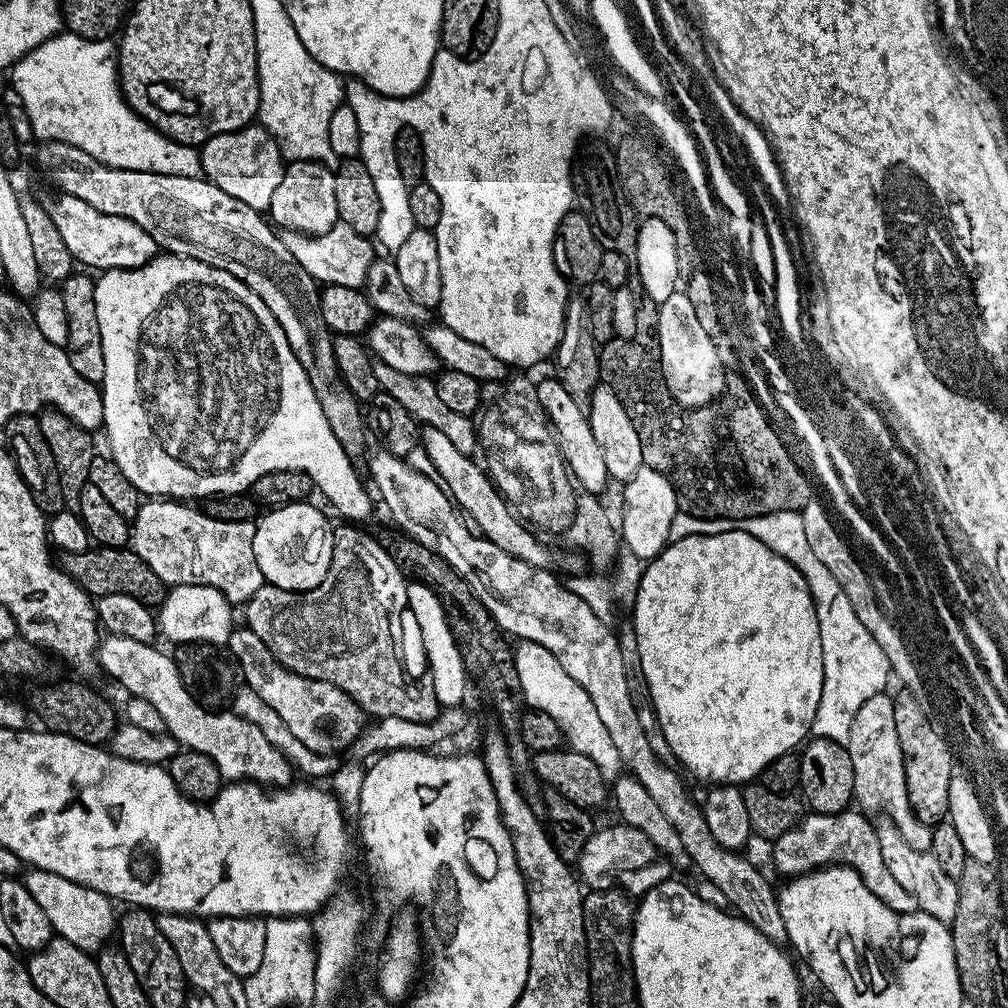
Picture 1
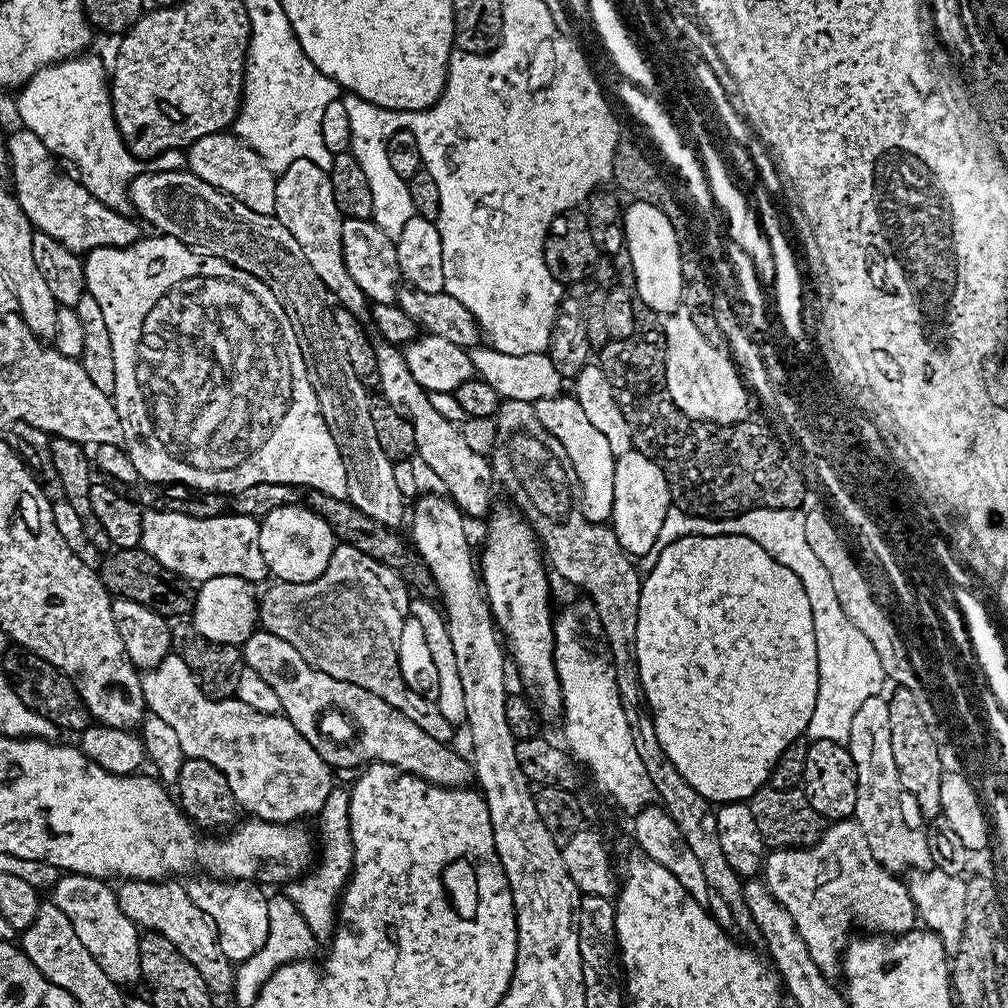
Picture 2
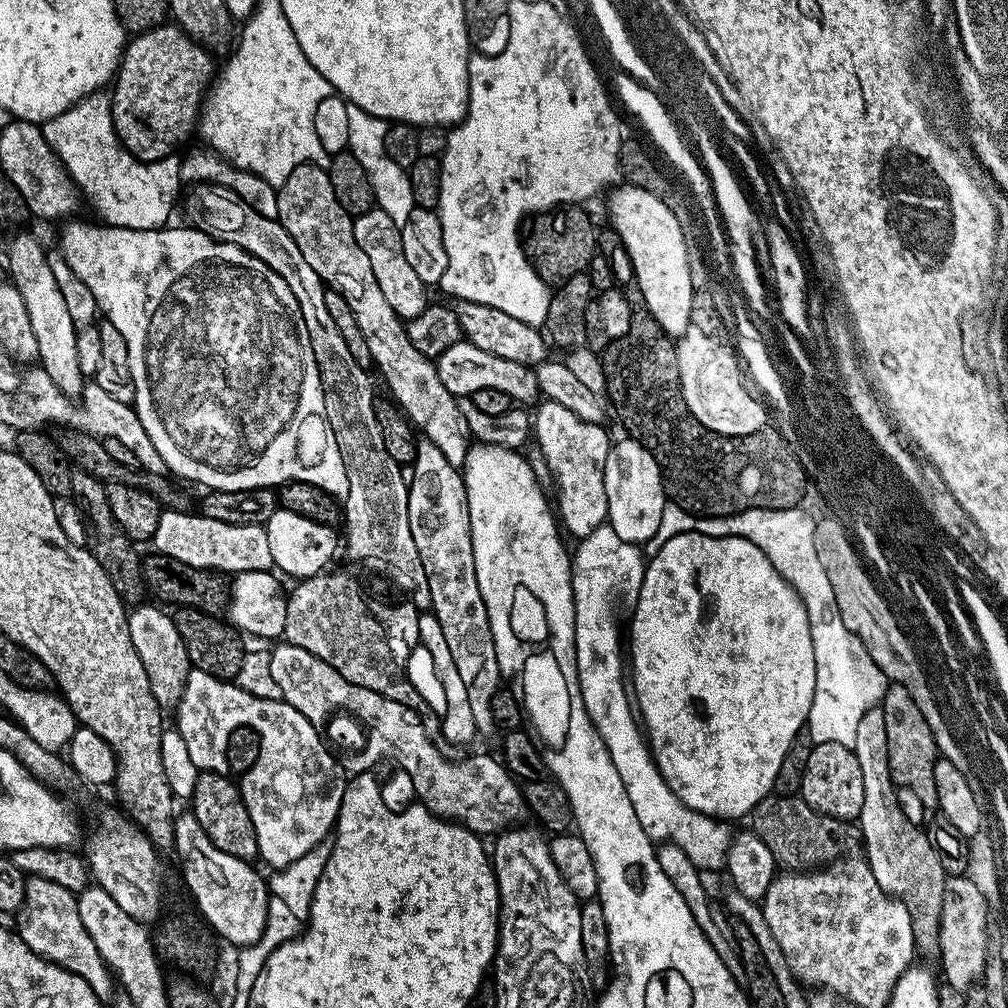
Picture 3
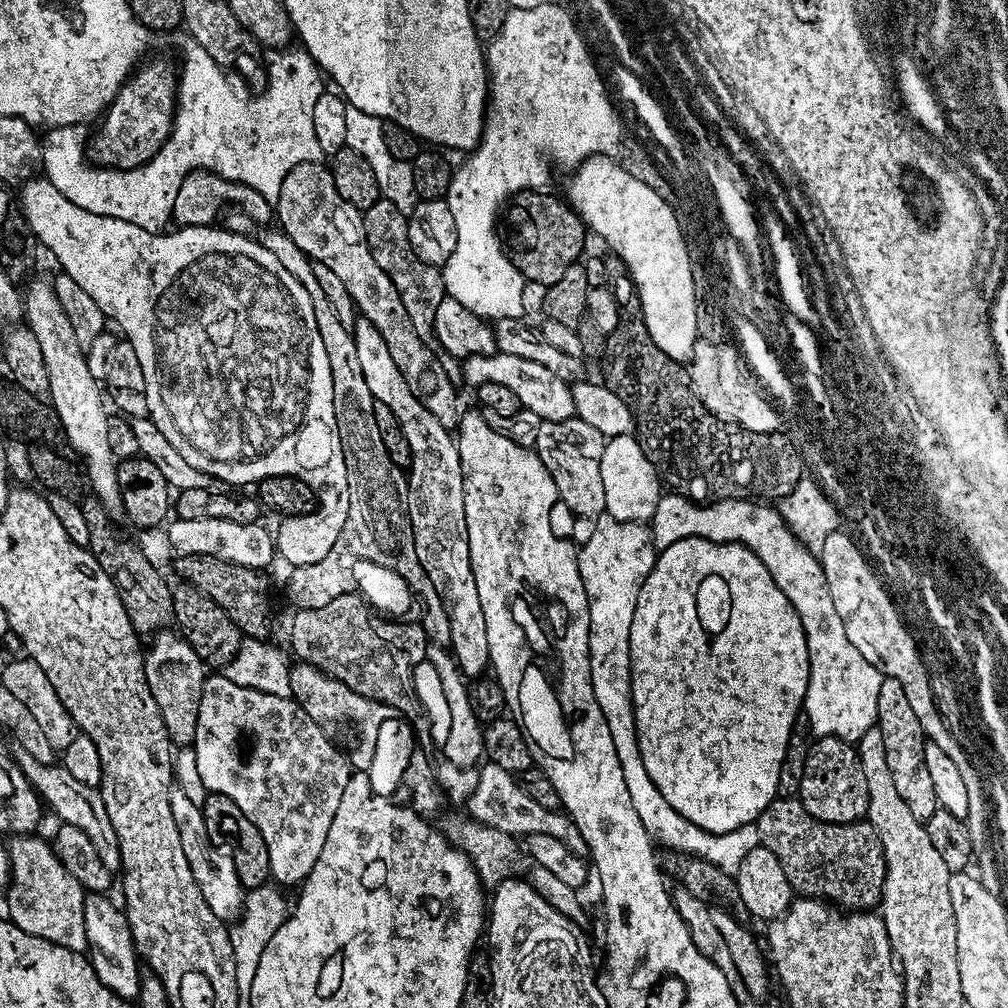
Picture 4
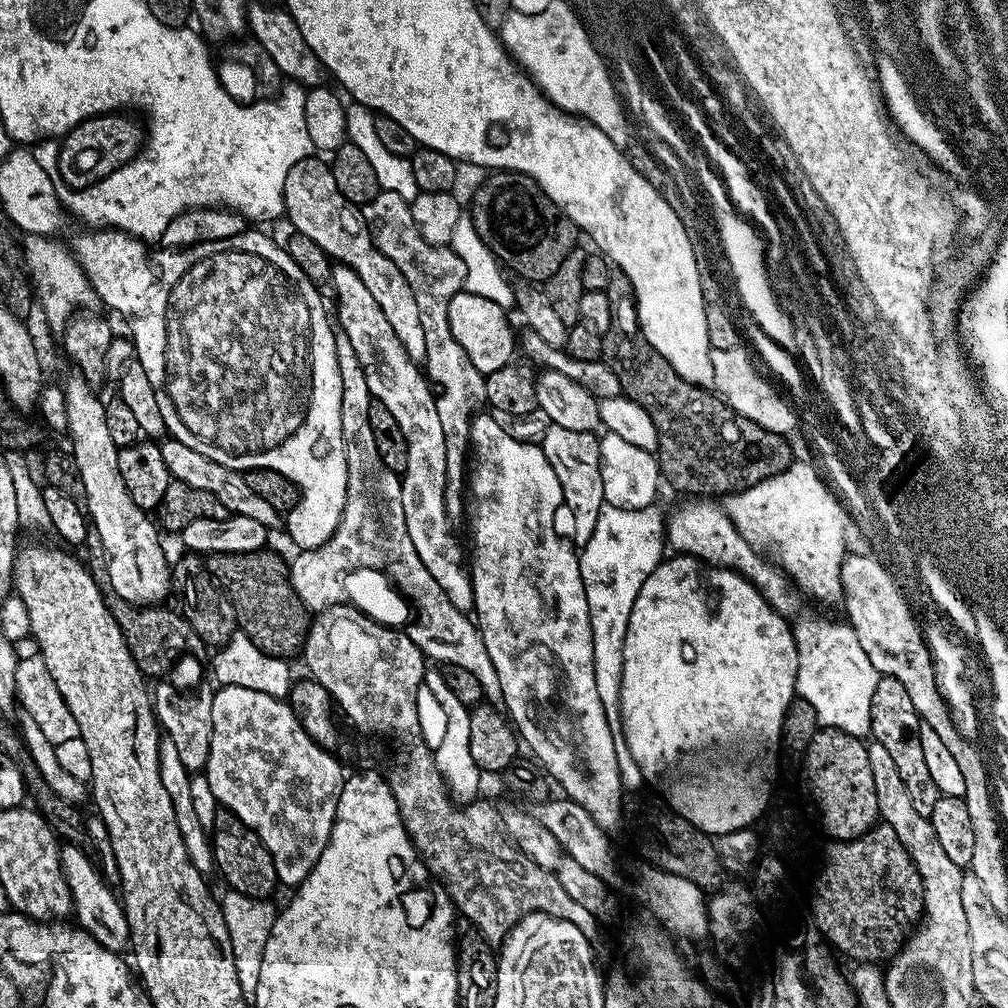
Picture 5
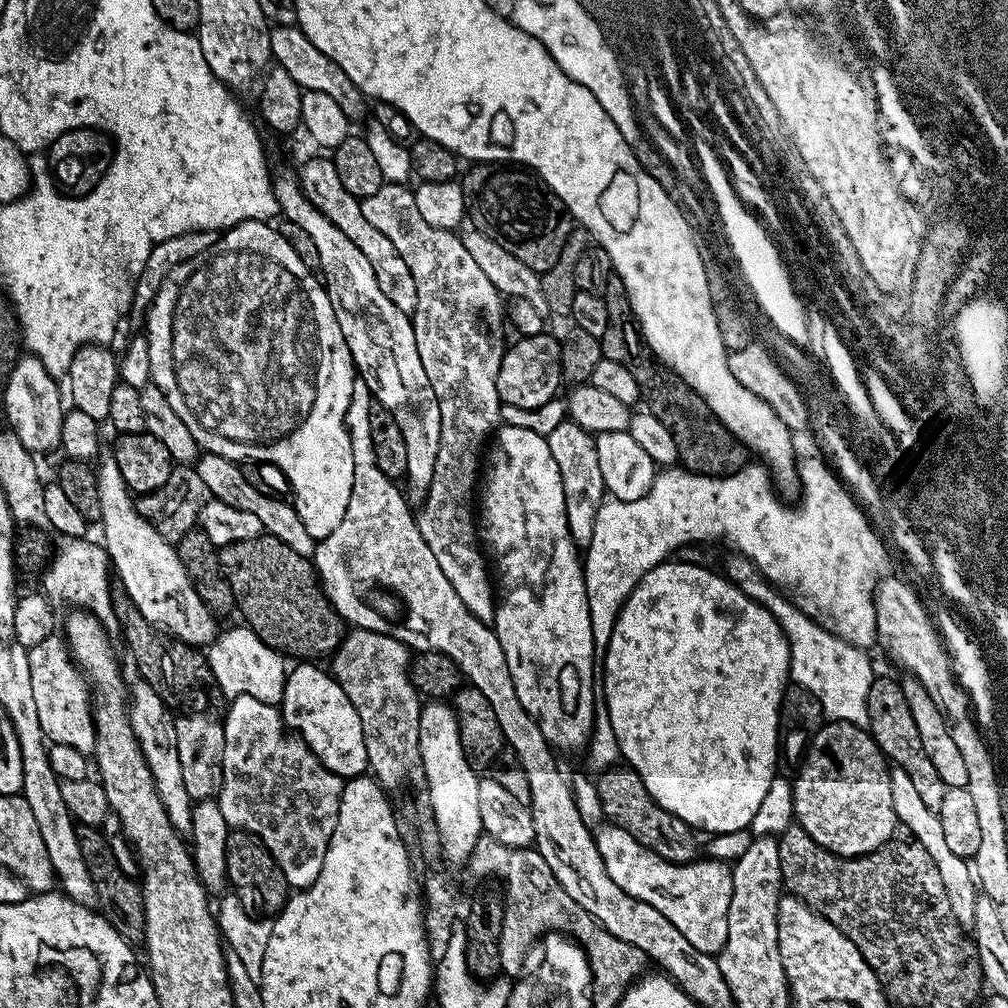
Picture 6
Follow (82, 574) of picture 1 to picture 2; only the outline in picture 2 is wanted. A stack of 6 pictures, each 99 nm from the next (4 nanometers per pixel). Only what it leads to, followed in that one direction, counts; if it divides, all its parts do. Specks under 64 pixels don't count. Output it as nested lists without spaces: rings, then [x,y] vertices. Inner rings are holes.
[[[141,547],[121,548],[111,554],[113,556],[106,557],[104,565],[99,565],[98,568],[100,580],[108,587],[109,592],[141,603],[167,618],[184,618],[191,613],[192,605],[196,602],[193,581],[166,570],[162,562],[150,558],[150,554],[146,554]]]

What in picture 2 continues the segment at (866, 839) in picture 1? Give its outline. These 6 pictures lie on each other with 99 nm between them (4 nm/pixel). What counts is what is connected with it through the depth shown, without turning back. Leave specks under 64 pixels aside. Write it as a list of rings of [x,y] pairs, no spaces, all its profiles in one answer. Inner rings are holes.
[[[852,818],[829,823],[818,842],[813,844],[802,848],[771,849],[764,857],[762,879],[770,894],[793,918],[794,926],[805,942],[815,966],[829,978],[841,971],[842,953],[850,940],[848,931],[852,928],[852,920],[880,934],[903,934],[913,931],[918,924],[916,907],[907,883],[897,873],[887,872],[878,858],[874,858],[866,842],[866,834],[862,834],[862,826],[858,826]]]

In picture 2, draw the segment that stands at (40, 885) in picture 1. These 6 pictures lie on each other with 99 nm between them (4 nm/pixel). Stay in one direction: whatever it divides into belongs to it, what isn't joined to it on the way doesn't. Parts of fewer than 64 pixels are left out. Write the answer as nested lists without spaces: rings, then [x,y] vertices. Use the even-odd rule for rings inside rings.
[[[65,873],[51,890],[50,900],[70,919],[82,946],[93,955],[102,972],[115,984],[127,986],[140,980],[141,933],[139,927],[122,913],[115,889],[107,884],[109,883],[101,877]]]

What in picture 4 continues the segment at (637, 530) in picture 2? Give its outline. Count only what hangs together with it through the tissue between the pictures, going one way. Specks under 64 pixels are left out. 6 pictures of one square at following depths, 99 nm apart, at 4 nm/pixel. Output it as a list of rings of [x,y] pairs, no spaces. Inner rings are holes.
[[[635,435],[611,437],[602,450],[600,465],[602,490],[606,494],[605,513],[622,522],[651,521],[662,495],[662,480],[643,443]]]

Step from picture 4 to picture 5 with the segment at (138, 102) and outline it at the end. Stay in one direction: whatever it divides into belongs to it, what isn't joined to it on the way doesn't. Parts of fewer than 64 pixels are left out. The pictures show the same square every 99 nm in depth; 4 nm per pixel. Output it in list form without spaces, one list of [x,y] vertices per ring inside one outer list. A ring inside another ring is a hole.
[[[105,114],[91,116],[74,126],[59,141],[60,154],[58,171],[70,178],[73,188],[88,188],[98,184],[107,176],[113,176],[122,166],[129,164],[144,146],[146,128],[143,123],[135,124],[128,114]]]

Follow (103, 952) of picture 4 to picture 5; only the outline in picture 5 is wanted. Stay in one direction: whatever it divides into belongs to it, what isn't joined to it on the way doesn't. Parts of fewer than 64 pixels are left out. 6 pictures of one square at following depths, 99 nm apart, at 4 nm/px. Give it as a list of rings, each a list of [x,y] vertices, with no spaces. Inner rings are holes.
[[[65,843],[60,849],[60,865],[72,895],[72,912],[75,923],[89,932],[106,950],[120,954],[129,947],[128,919],[124,913],[121,897],[104,879],[101,869],[94,863],[93,857],[79,848],[78,845]]]

